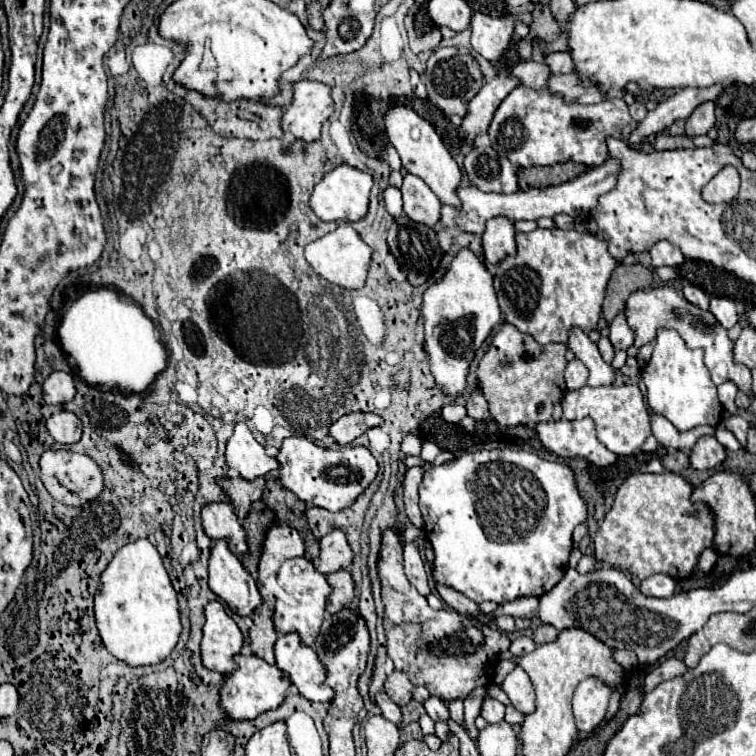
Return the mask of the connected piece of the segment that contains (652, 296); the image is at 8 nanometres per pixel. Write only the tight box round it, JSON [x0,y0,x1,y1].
[623,286,751,394]

